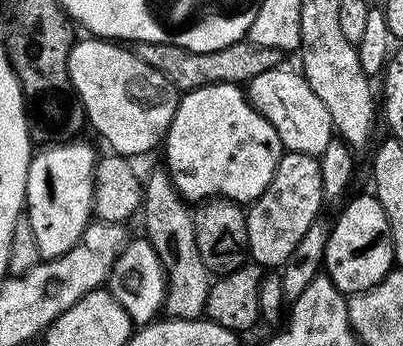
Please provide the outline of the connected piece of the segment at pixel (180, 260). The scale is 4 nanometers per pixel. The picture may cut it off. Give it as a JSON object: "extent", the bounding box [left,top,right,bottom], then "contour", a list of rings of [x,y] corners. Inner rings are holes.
{"extent":[143,167,213,320],"contour":[[[159,167],[154,169],[144,180],[143,235],[150,242],[150,246],[154,246],[154,250],[164,267],[164,281],[168,283],[168,289],[164,295],[163,311],[169,317],[177,320],[194,320],[205,315],[204,307],[206,306],[206,298],[210,294],[213,277],[209,273],[206,262],[202,262],[202,254],[198,254],[198,242],[194,239],[194,222],[192,221],[193,209],[190,207],[189,201],[185,200],[174,186],[167,167]]]}

